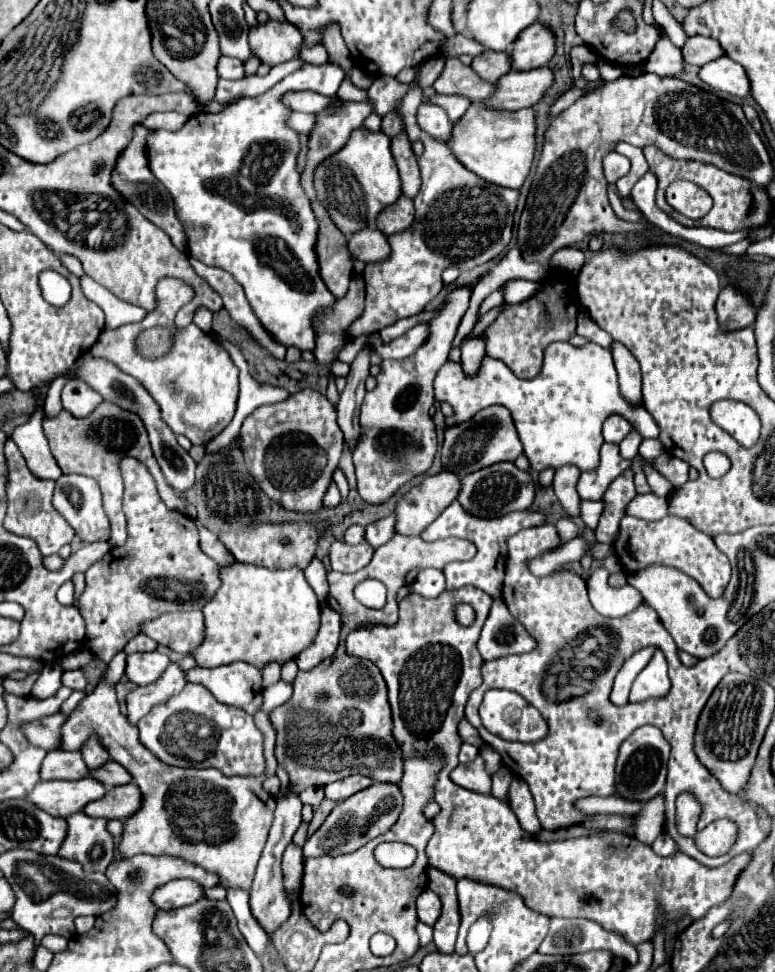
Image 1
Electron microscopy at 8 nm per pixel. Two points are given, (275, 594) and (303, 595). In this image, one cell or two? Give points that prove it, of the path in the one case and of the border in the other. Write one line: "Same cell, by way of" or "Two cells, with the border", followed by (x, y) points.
Same cell, by way of (290, 604)

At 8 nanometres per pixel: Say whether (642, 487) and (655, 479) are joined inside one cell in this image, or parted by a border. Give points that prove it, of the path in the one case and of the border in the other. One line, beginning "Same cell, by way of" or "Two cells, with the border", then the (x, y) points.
Two cells, with the border (644, 458), (642, 464), (642, 472), (644, 472), (644, 474), (646, 475), (649, 487), (651, 489), (651, 493)

